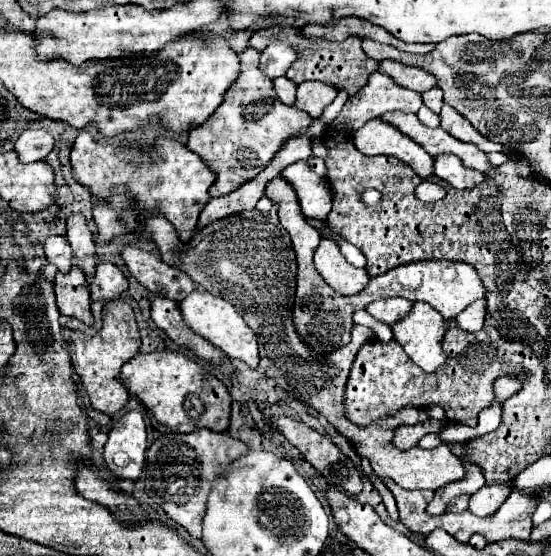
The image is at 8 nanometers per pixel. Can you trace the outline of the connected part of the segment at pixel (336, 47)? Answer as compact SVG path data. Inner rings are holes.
M269 26L269 28L255 30L248 40L248 45L253 48L262 48L263 51L266 46L265 36L275 36L275 34L277 34L277 38L287 40L295 48L296 52L299 53L299 60L295 60L295 64L291 64L291 68L285 74L295 84L301 84L305 80L319 80L319 82L333 84L335 88L345 88L353 96L355 92L359 92L367 84L369 74L373 74L373 72L379 70L379 62L371 60L361 50L361 40L357 36L349 36L343 42L329 42L329 40L323 40L323 38L317 40L317 42L311 42L304 37L301 30L293 28L293 26L287 28Z

